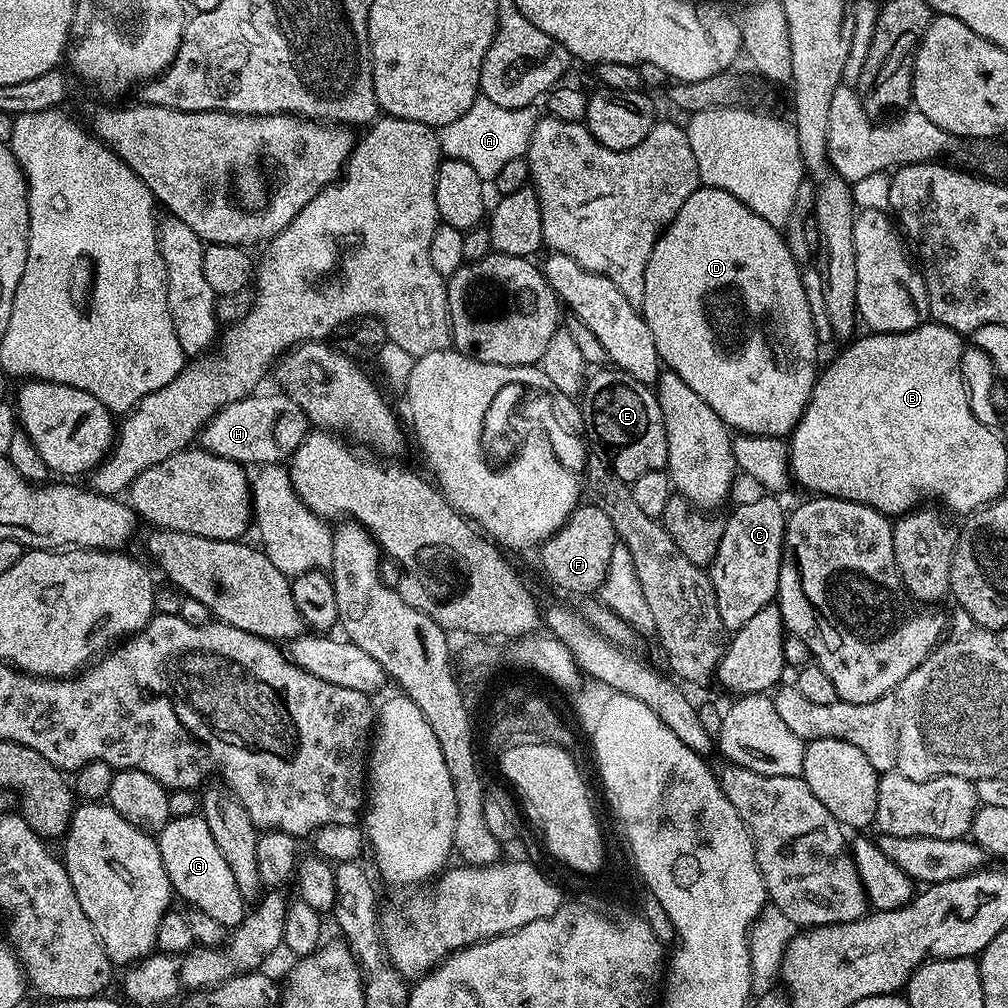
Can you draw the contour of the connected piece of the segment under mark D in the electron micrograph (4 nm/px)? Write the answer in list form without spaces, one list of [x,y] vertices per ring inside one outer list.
[[[701,186],[694,194],[690,194],[690,198],[686,198],[686,202],[682,202],[682,210],[678,210],[678,214],[672,219],[668,229],[660,235],[650,254],[650,262],[646,266],[646,294],[642,315],[650,326],[650,334],[654,334],[654,346],[658,346],[663,367],[678,374],[678,378],[682,378],[686,386],[691,386],[694,394],[702,397],[702,402],[706,402],[706,406],[710,406],[710,410],[714,410],[714,414],[718,414],[718,418],[722,418],[722,422],[727,424],[729,429],[740,434],[784,438],[798,426],[818,379],[816,359],[820,356],[819,350],[816,349],[818,329],[804,289],[802,268],[792,257],[792,249],[785,233],[779,227],[764,221],[758,214],[754,214],[742,202],[738,202],[734,194]]]

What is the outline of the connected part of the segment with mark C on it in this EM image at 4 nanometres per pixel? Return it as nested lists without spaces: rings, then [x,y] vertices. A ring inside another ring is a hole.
[[[771,495],[761,497],[761,500],[738,505],[732,517],[729,515],[725,519],[722,542],[710,565],[714,594],[718,598],[718,614],[722,614],[722,622],[728,630],[746,626],[746,622],[750,622],[758,610],[777,599],[780,591],[786,508]]]

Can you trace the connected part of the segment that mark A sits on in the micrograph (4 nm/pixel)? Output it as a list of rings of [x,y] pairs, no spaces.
[[[477,97],[470,110],[463,116],[455,119],[454,122],[448,123],[446,126],[437,131],[439,138],[440,151],[447,159],[464,160],[468,164],[474,166],[479,176],[485,182],[493,181],[500,170],[510,162],[510,160],[525,157],[530,142],[533,136],[534,126],[540,119],[540,113],[535,105],[528,105],[520,108],[508,108],[495,105],[490,99]]]

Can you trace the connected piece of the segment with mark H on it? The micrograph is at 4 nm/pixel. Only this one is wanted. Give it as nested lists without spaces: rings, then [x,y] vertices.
[[[275,390],[269,396],[253,394],[244,400],[227,404],[217,416],[200,431],[199,447],[222,458],[236,460],[242,465],[263,466],[284,464],[298,450],[298,446],[308,437],[310,421],[308,416],[283,391]]]

